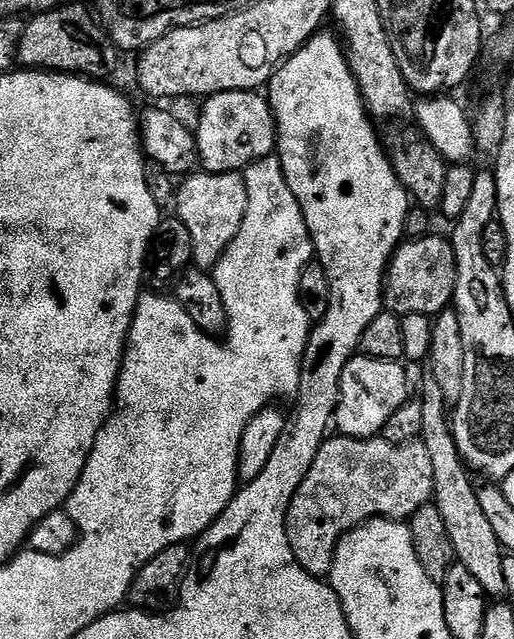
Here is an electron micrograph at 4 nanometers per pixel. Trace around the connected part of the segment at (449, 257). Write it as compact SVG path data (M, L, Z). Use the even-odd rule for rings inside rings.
M429 234L424 238L407 239L392 256L386 275L385 307L389 313L400 317L410 314L435 316L447 309L455 299L457 286L457 264L451 241L447 237Z

